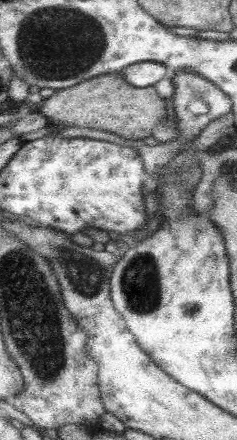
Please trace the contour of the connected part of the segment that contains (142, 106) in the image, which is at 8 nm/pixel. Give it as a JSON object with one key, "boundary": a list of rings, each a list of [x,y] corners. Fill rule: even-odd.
{"boundary":[[[121,72],[98,75],[67,89],[54,91],[38,112],[61,127],[89,127],[113,133],[123,139],[150,141],[151,130],[166,115],[164,100],[150,87],[128,85]]]}

